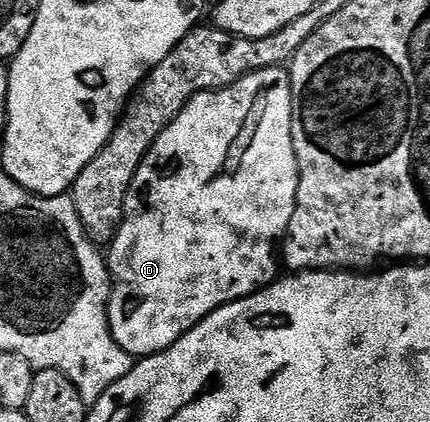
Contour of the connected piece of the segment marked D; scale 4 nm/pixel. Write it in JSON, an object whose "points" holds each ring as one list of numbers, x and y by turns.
{"points":[[274,65,268,69,258,69,256,73,247,73,224,89,206,89,203,93,192,95,189,103,185,103,185,107,172,119,169,127,165,127,165,131,161,131,161,135,153,142,141,167,137,167,137,175,133,175,133,183,125,195,123,222,117,235,111,240,111,254,108,252,105,257,113,282,111,301,107,304,107,322,115,342,135,359,160,353,173,347,177,339,197,327,197,323,201,323,213,311,267,288,277,277,277,242,286,234,289,219,293,219,298,186,299,164,293,151,291,78,286,68]]}

